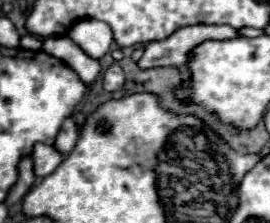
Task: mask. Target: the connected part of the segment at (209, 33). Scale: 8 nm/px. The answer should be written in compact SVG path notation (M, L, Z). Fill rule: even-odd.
M193 25L175 31L171 37L150 42L137 62L140 69L149 67L181 66L191 61L191 53L197 45L206 40L235 39L239 37L237 29L229 25Z

